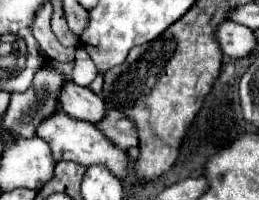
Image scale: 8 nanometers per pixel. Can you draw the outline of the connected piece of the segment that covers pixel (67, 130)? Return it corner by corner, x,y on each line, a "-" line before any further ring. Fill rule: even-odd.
56,112
54,116
46,118
38,126
38,136
50,144
56,162
72,160
82,166
100,164
100,166
106,166
120,180
124,180
128,176
128,166
130,166
128,152
118,146
112,146
112,142
108,142
108,138
104,138
104,134
100,134
100,130
96,130
96,126
90,122
74,120
74,118
68,118
68,114
64,114
64,112

